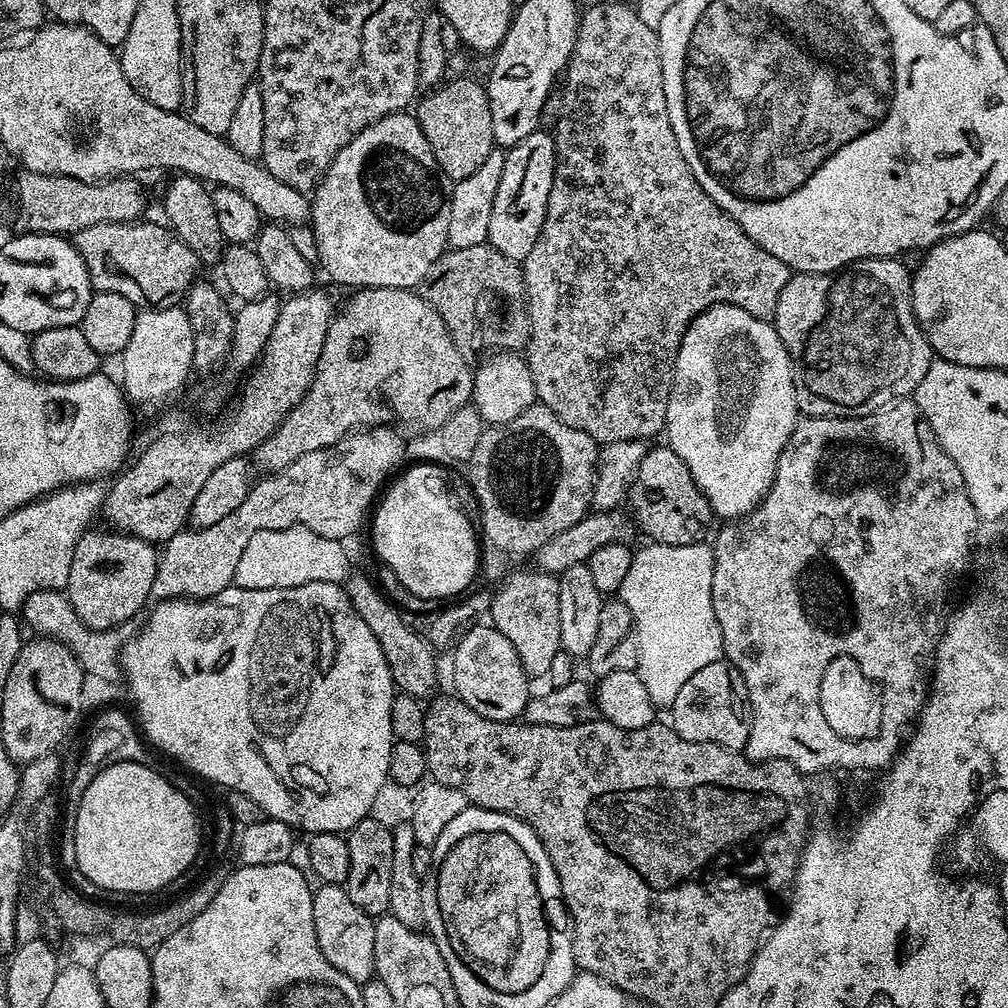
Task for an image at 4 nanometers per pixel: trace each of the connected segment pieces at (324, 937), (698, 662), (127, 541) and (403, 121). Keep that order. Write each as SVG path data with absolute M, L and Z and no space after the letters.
M321 884L312 894L314 906L314 930L318 934L318 946L326 954L326 962L334 970L342 970L346 978L358 985L365 985L376 974L374 962L375 923L350 899L347 887L342 884Z
M649 543L649 548L644 548L641 552L637 551L632 557L632 565L626 574L626 582L622 582L618 593L619 599L626 602L626 606L630 606L632 611L632 623L636 634L636 643L640 650L640 662L638 671L642 682L646 686L646 690L650 694L653 705L657 709L667 709L674 702L674 698L678 698L678 690L682 690L682 686L686 686L686 682L690 682L690 678L698 670L702 670L702 666L710 666L710 662L721 659L724 651L724 639L720 633L720 627L716 621L714 614L714 602L712 601L712 583L714 582L714 558L712 557L712 548L707 543L687 544L686 546L670 546L669 544Z
M92 532L80 537L70 562L66 595L75 614L95 631L119 629L140 612L140 607L153 595L158 552L147 540L123 532Z
M407 111L395 112L389 116L383 116L378 122L363 128L356 137L342 150L338 150L336 157L330 162L330 166L324 171L324 177L320 179L310 196L310 227L318 244L318 264L328 271L332 280L340 284L349 284L349 289L362 288L406 288L415 289L423 284L424 276L434 266L434 262L446 251L448 243L448 227L450 226L450 198L452 190L448 175L440 171L438 162L434 158L434 150L430 150L430 142L426 142L426 134L422 134L422 126L415 115Z

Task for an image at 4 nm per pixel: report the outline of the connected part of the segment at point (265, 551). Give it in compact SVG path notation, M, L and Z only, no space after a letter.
M267 528L255 532L238 558L238 570L234 570L234 584L238 588L250 590L270 590L271 588L293 588L310 582L330 582L340 584L350 575L345 545L339 540L322 538L309 528Z

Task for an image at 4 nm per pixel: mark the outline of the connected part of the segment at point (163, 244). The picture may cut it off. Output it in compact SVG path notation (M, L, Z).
M102 222L86 226L75 233L74 243L86 266L93 289L96 292L122 294L137 306L143 305L143 300L148 306L164 306L179 301L192 287L197 275L196 255L163 223L144 223Z

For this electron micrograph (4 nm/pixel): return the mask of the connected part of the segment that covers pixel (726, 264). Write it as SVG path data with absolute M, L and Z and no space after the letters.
M631 3L592 4L588 9L583 9L580 29L576 32L576 48L572 51L572 59L566 69L567 76L564 101L560 104L560 121L554 131L556 169L554 182L550 186L546 218L542 222L538 242L534 242L534 250L530 250L530 254L522 261L524 299L528 301L528 369L534 378L537 401L546 405L562 422L566 422L566 426L590 434L597 445L627 440L647 441L648 436L656 436L659 432L661 435L665 431L676 355L689 326L715 304L732 304L760 320L771 321L776 315L778 294L782 294L782 286L786 286L790 270L782 261L774 258L774 254L762 250L754 238L747 236L735 218L723 212L714 198L702 190L698 178L694 178L690 166L686 166L686 158L682 158L682 150L678 150L678 138L674 138L674 126L670 126L670 110L666 110L660 37L657 29L642 22Z

